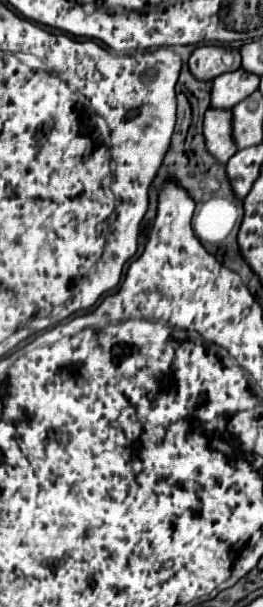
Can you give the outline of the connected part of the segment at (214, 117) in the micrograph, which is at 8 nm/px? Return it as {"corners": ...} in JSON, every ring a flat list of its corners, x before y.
{"corners":[[207,109,203,119,203,137,207,151,219,163,225,163,237,151,231,139,231,111]]}

